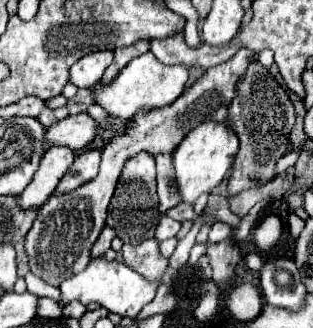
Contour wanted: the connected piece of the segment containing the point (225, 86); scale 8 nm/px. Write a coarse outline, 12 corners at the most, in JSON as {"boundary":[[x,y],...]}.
{"boundary":[[256,52],[208,68],[174,104],[132,118],[96,178],[50,196],[24,240],[52,286],[82,272],[126,160],[172,152],[224,120]]}

